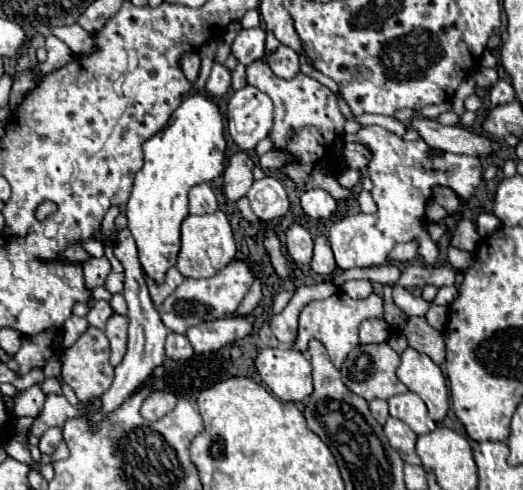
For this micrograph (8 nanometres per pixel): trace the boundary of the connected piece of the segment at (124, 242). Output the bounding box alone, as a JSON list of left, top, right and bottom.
[91,229,167,421]

